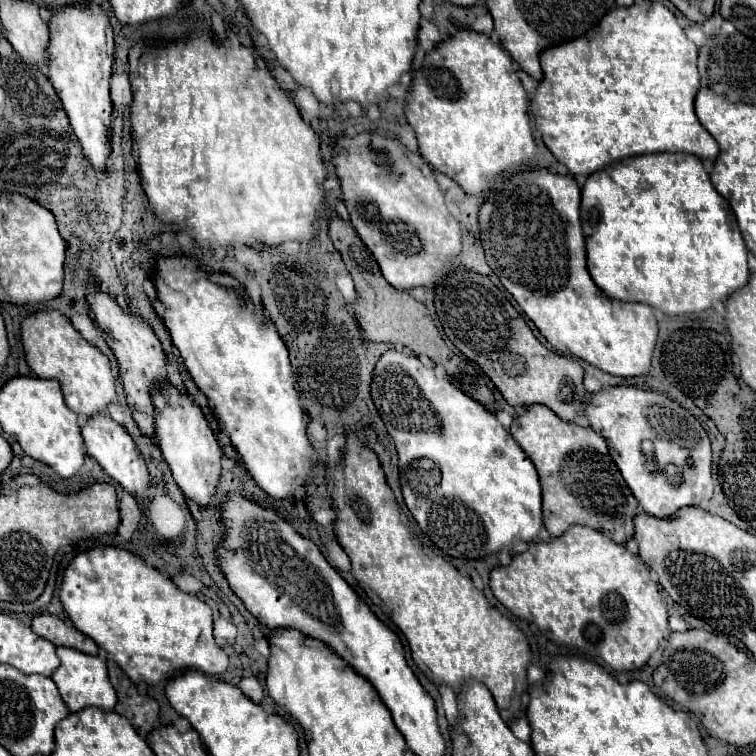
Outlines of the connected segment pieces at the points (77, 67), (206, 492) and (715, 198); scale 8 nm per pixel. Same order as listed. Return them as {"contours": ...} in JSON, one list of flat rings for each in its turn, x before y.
{"contours":[[[96,4,68,6,50,18,50,82,62,100,70,126,82,146,92,168,106,172,110,158,110,130,112,130,112,100,110,78,114,64,114,34,108,14]],[[168,382,156,384,156,388,152,390,156,390,152,392,152,398,156,406,156,440,162,450,162,456,170,466,174,482,182,490,188,506,196,504,200,508,206,508,210,506,208,502,212,500,212,494,220,480,222,450,200,408,188,396,178,392]],[[644,154,644,156,634,156,634,158,626,158,622,162,616,162,600,172,594,172,592,176,588,176,584,188,582,188,582,204,580,204,580,218,582,218,582,228,584,228,584,236,586,236,586,254,588,254,588,272,592,276,592,280,596,282,596,286,612,300,620,300,620,302,640,302,640,304,648,304,652,308,662,310,668,316,680,316,680,314,696,314,696,312,706,312,714,306,714,302,726,302,730,298,732,292,744,288,748,284,750,272,748,272,748,250,746,244,740,236,738,230,738,222,734,218,734,212,730,208,730,204,718,194,718,190,712,186,710,176,706,174,700,158,692,156,692,154]]]}

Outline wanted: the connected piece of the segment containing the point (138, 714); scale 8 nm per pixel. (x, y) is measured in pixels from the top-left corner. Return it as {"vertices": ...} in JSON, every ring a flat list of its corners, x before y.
{"vertices":[[108,660,108,674,118,694,114,712,128,718,140,736,148,736,154,728,158,728,158,702,146,694,140,694,140,690,128,680,128,676,124,676,124,672,120,672,112,660]]}

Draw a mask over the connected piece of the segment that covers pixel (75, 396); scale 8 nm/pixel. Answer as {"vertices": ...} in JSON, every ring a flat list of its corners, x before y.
{"vertices":[[56,310,36,312,22,320,22,342,26,362,34,376,46,380,58,380,64,392,66,406,82,420,102,414,116,400,116,380,112,376,110,360,98,348,88,344,80,332]]}

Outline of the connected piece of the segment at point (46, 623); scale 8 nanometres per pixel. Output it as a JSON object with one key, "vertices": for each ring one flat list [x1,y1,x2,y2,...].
{"vertices":[[40,614,32,620,32,630,50,640,54,646,68,646,68,648,76,648,84,654,90,656,98,656,98,646,92,638,84,636,82,632,78,632,76,628,68,626,64,620,50,616,50,614]]}

